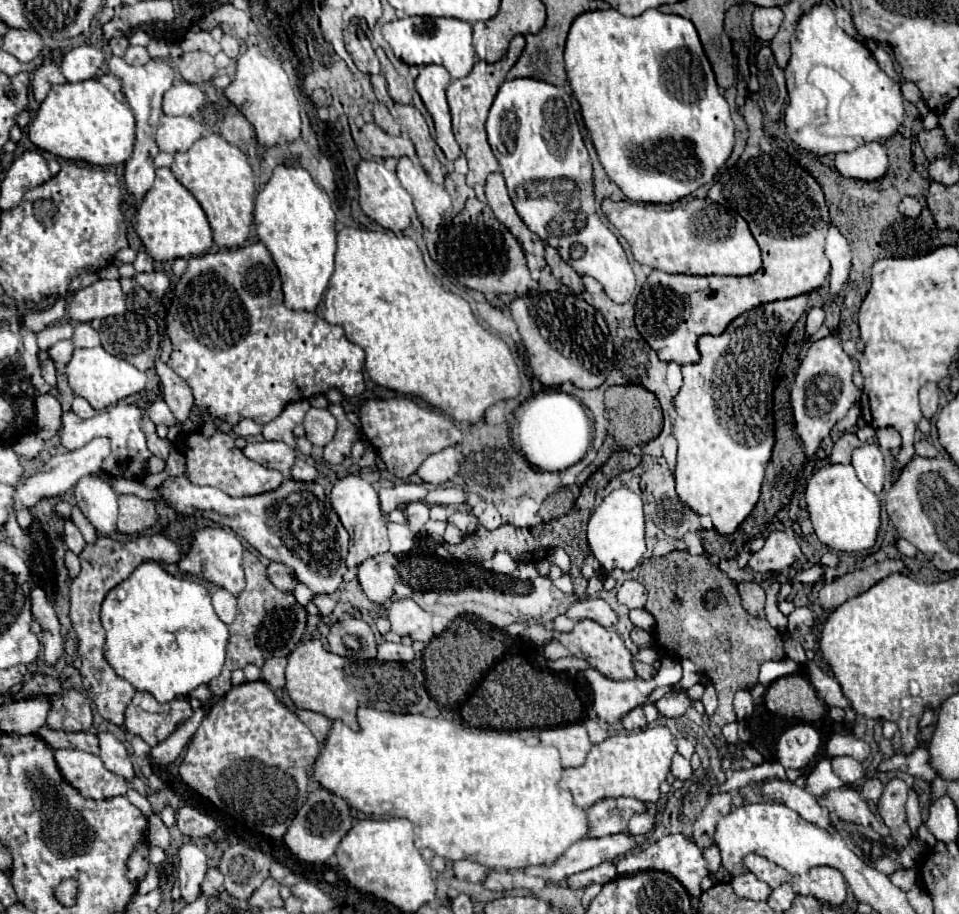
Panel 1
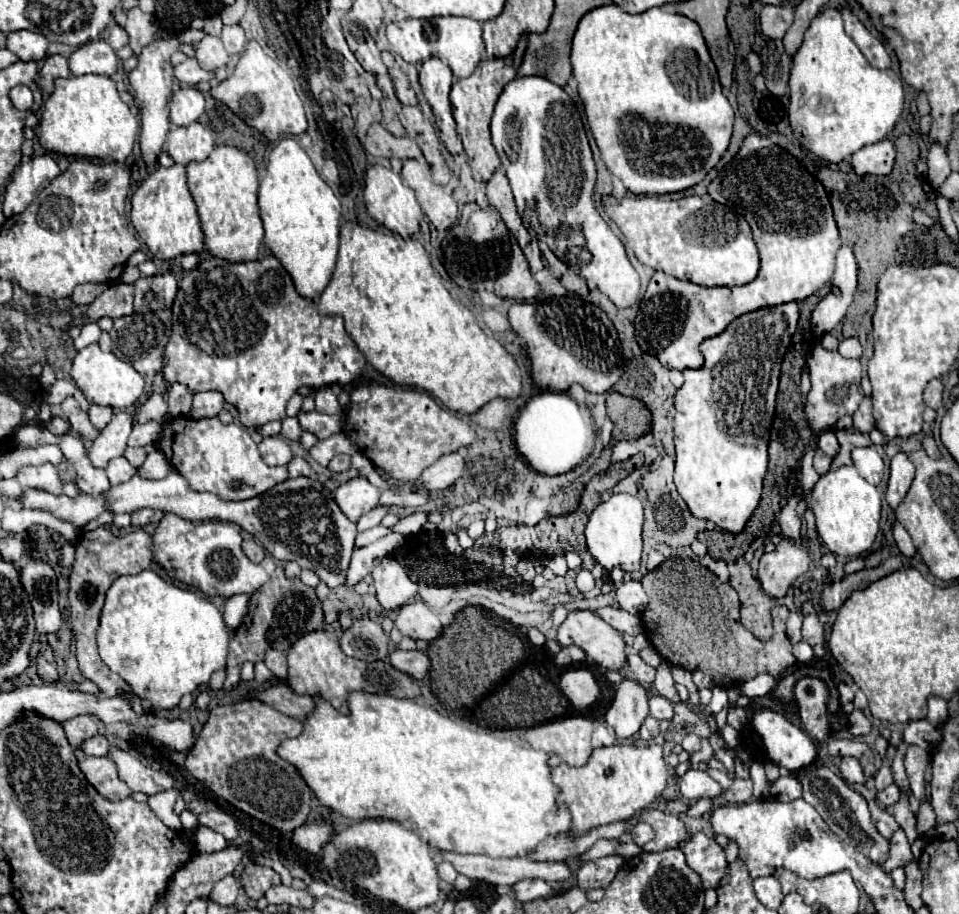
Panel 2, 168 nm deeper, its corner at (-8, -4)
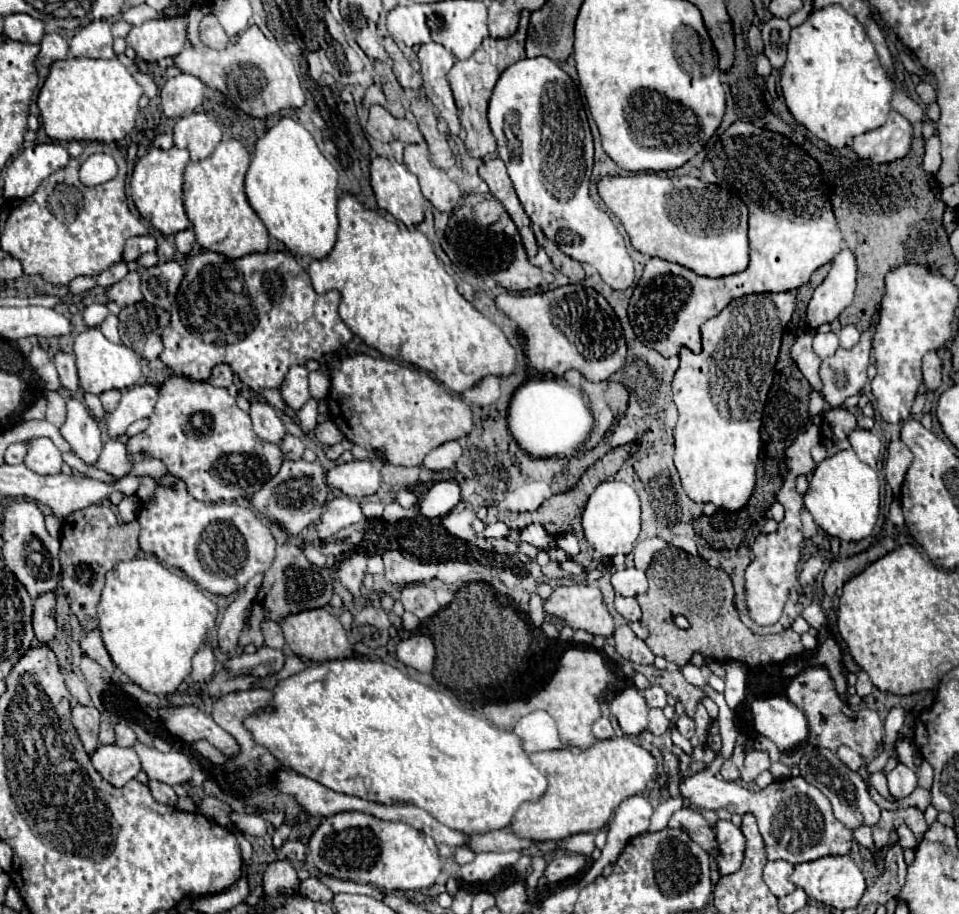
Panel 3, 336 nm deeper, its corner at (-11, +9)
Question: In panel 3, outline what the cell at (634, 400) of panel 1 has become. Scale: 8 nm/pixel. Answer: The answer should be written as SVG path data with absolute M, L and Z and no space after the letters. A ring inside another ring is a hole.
M610 381L606 387L606 403L610 405L610 409L614 411L616 417L622 417L626 413L626 405L628 405L628 391L620 383Z

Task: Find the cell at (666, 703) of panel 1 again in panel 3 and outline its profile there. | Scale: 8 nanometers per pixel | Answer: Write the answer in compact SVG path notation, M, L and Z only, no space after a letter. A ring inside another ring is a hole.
M654 685L654 687L646 689L644 699L646 699L648 707L658 707L658 709L666 707L666 691L660 685Z

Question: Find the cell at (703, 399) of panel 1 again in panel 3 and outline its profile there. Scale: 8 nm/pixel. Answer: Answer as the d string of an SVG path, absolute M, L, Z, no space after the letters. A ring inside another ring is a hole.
M792 293L744 295L700 327L700 353L680 349L680 367L672 379L678 407L674 465L692 501L714 503L728 511L738 511L748 503L756 481L754 463L760 455L762 411L784 333L784 329L774 329L774 321L790 321L794 307Z

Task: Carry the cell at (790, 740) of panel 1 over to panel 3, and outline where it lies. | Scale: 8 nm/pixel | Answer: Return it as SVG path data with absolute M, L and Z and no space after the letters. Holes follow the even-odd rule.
M786 697L756 699L750 709L756 731L774 741L780 751L792 751L806 741L806 717Z

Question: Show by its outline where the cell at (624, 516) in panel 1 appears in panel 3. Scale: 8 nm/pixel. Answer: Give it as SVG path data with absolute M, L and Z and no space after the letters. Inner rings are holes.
M608 479L600 483L586 501L586 507L582 513L582 529L584 529L586 541L598 553L606 557L612 557L618 553L628 555L640 533L640 499L636 491L628 483L616 481L616 479L612 481Z

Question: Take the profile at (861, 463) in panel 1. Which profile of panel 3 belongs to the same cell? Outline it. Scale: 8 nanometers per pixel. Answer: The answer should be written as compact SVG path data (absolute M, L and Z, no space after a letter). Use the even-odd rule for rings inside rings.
M854 429L848 433L848 441L860 461L868 463L870 467L876 467L878 457L880 457L880 449L882 449L882 441L872 431Z

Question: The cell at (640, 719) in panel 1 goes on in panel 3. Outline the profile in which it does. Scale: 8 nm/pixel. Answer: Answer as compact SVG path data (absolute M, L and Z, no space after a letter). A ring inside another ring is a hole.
M650 709L650 725L648 731L654 735L664 735L666 731L670 731L674 727L674 723L670 719L664 717L662 709Z

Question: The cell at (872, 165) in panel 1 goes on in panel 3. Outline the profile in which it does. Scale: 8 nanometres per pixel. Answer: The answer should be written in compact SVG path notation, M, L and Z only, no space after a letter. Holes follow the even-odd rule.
M898 111L888 113L888 121L864 135L854 137L854 153L874 163L890 163L908 155L912 147L912 123Z

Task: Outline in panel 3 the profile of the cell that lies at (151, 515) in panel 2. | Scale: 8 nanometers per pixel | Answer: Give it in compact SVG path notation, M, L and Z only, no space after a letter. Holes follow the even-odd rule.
M144 475L144 477L142 477L142 483L140 483L138 491L136 491L136 497L138 497L140 501L148 501L148 499L154 495L154 487L156 487L156 481L154 481L150 475Z

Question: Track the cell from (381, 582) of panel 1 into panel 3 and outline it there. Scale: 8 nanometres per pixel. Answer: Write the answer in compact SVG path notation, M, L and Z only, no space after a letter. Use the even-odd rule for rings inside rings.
M386 551L384 553L384 565L386 565L386 579L390 583L428 583L436 577L436 565L434 563L420 563L412 561L402 555L402 551Z

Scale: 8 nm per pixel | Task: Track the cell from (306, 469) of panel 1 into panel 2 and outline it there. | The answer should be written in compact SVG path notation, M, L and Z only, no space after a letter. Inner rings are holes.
M295 456L291 462L289 462L289 478L299 478L299 476L311 476L313 474L313 470L311 470L311 466L303 460L303 458L299 458L299 456Z

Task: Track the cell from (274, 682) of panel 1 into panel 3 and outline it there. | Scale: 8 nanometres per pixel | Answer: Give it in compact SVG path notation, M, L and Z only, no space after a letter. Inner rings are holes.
M264 619L260 627L262 627L262 635L264 635L268 647L272 647L272 649L282 649L284 647L284 635L282 635L282 629L276 621Z

